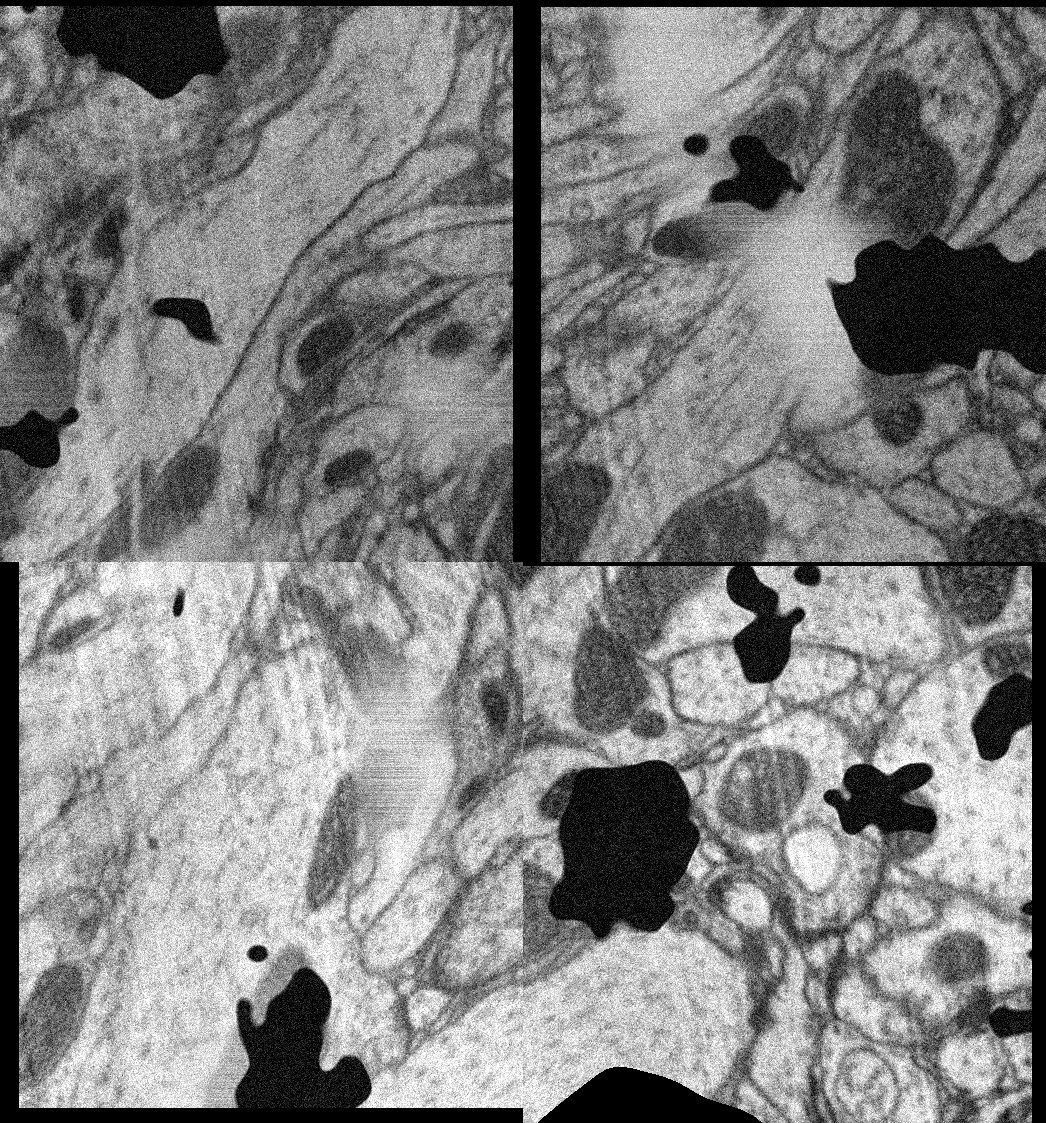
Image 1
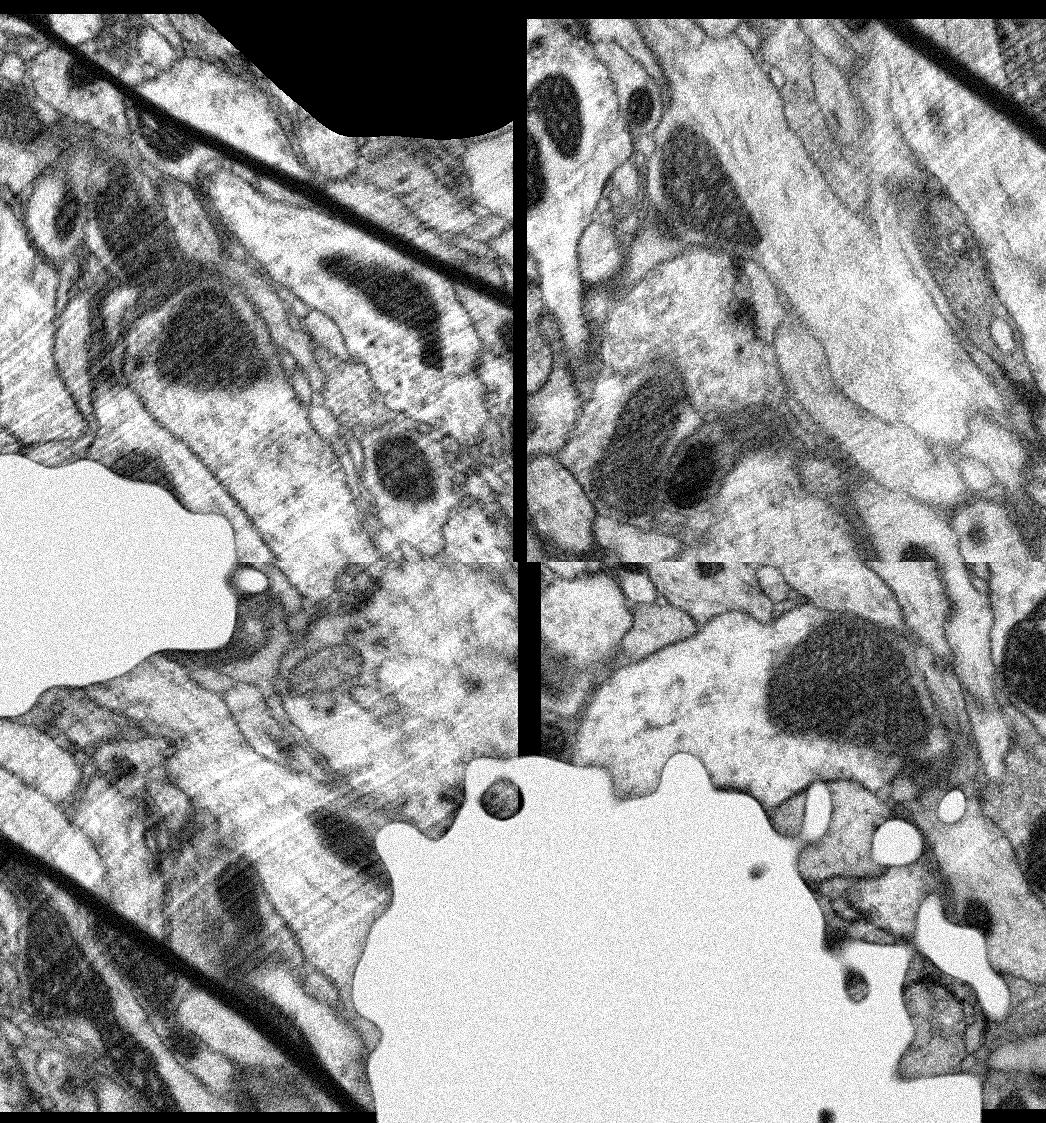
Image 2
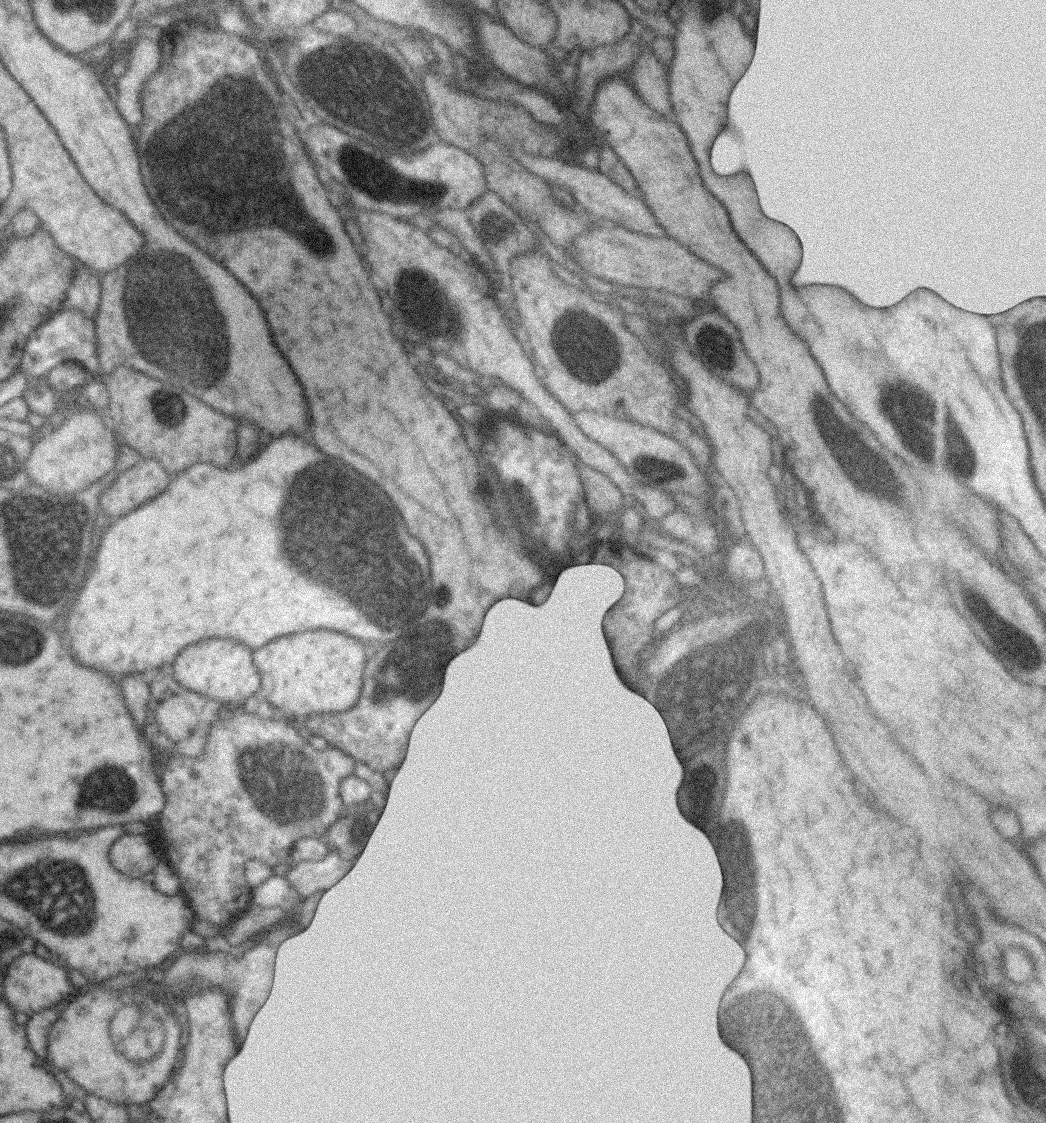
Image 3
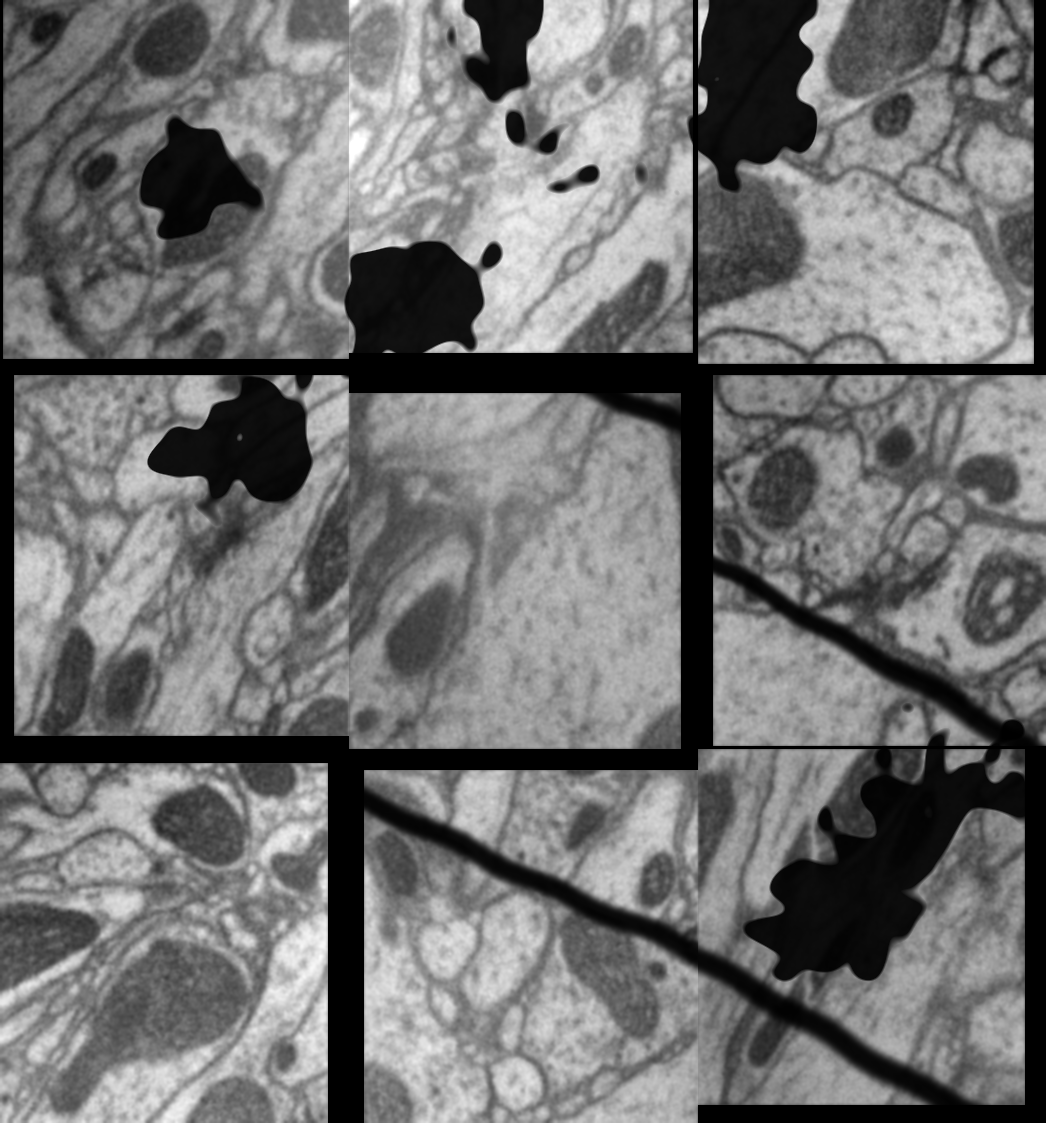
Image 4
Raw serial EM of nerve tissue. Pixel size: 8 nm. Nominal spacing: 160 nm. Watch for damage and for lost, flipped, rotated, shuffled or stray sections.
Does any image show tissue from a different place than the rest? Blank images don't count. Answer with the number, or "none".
none

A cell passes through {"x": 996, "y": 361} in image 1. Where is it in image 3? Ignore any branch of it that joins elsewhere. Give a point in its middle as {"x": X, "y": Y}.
{"x": 85, "y": 293}

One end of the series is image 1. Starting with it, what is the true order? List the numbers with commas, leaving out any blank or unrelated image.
1, 3, 4, 2

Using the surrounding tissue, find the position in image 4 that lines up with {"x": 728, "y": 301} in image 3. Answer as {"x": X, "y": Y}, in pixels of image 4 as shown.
{"x": 24, "y": 1}

